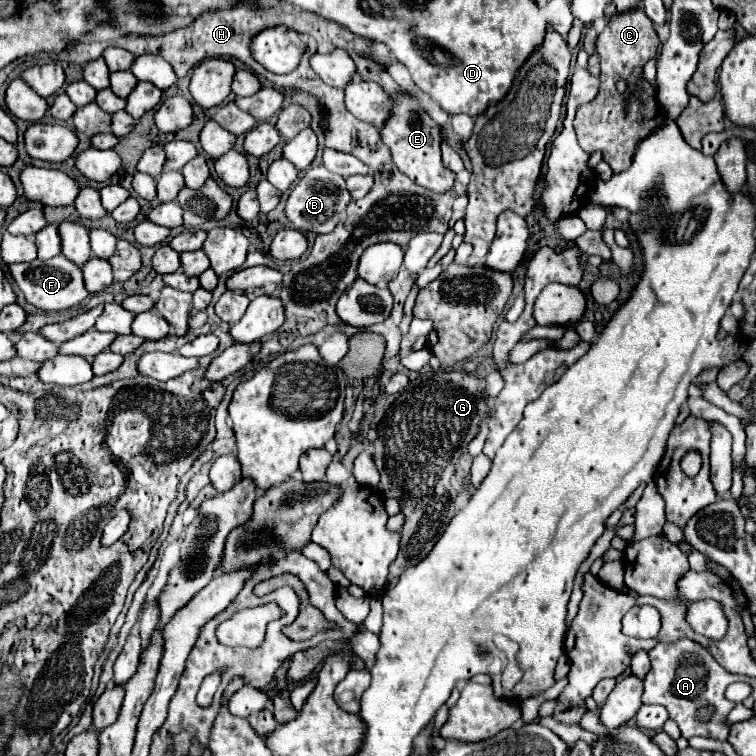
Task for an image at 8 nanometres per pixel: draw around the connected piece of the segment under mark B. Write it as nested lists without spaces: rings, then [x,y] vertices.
[[[316,166],[306,170],[306,174],[302,176],[302,180],[298,180],[298,184],[292,188],[288,200],[286,200],[286,208],[284,214],[286,218],[292,222],[292,226],[300,232],[314,232],[314,234],[326,234],[332,232],[334,226],[340,220],[340,212],[348,206],[350,202],[350,194],[346,190],[346,182],[342,176],[328,172],[324,166]]]

